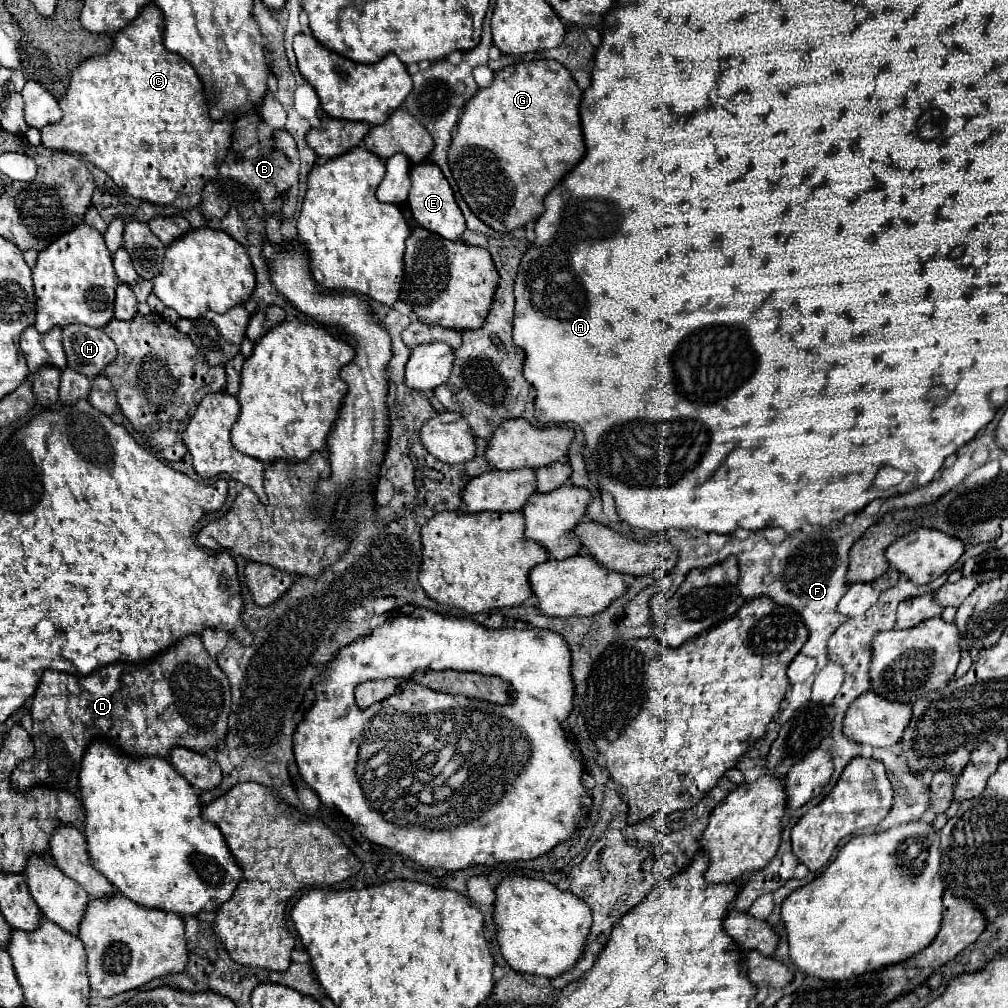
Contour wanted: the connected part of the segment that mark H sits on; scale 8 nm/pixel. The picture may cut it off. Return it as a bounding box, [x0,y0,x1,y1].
[62,324,116,378]

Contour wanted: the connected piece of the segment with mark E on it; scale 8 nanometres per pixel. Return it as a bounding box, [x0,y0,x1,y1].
[408,162,466,240]

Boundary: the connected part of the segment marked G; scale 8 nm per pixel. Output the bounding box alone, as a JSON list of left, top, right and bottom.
[448,60,584,232]

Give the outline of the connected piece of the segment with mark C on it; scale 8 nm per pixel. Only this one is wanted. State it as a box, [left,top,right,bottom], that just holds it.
[40,4,234,210]

